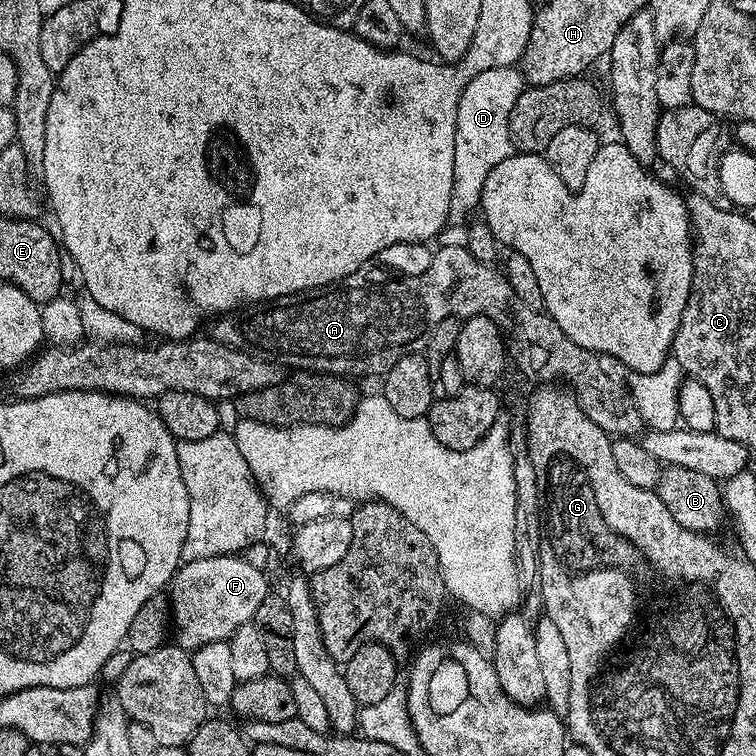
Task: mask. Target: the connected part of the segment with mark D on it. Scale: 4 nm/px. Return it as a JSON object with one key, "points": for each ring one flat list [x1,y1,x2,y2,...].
{"points":[[519,67,495,68,482,70,482,74,471,77,468,85,458,92,458,122,454,134,454,186,450,198,448,219,452,222,467,221,468,212,476,212,480,203,482,186,486,186,486,178,490,178,490,170,498,166,498,162,506,162,506,158,514,155,512,139,510,138,510,110,514,110,514,102,524,92,526,81]]}

